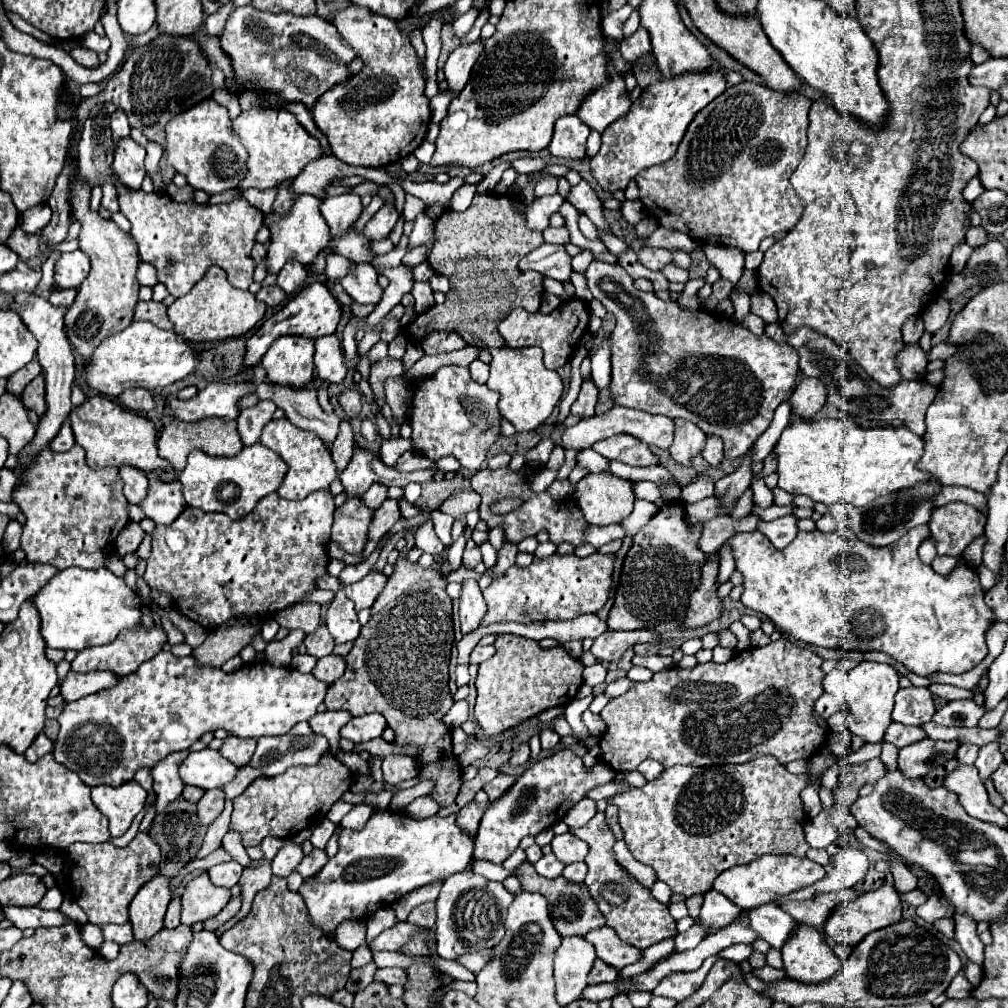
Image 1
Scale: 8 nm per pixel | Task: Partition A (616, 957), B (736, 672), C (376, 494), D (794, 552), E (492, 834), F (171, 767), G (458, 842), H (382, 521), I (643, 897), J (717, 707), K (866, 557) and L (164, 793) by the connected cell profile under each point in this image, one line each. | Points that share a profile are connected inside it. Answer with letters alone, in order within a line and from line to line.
A
B J
C
D K
E
F L
G
H
I

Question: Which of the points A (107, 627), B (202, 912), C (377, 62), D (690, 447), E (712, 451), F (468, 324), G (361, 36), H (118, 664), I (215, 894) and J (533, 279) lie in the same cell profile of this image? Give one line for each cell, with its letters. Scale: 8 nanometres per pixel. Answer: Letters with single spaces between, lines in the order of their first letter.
A
B I
C G
D
E
F J
H

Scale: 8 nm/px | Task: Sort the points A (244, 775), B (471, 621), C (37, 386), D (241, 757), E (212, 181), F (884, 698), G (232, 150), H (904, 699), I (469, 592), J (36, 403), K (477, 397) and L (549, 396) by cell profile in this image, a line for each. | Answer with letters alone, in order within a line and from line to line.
A
B I
C J
D
E G
F
H
K
L

